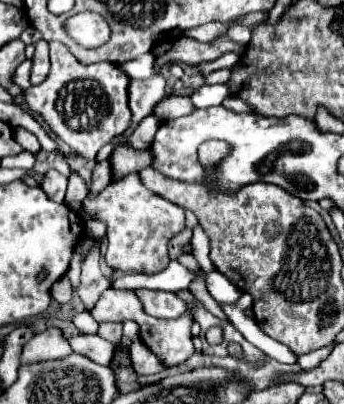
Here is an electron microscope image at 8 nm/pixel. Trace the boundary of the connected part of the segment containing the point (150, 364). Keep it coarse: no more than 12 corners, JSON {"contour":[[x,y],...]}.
{"contour":[[140,338],[130,356],[138,374],[156,374],[168,368]]}

